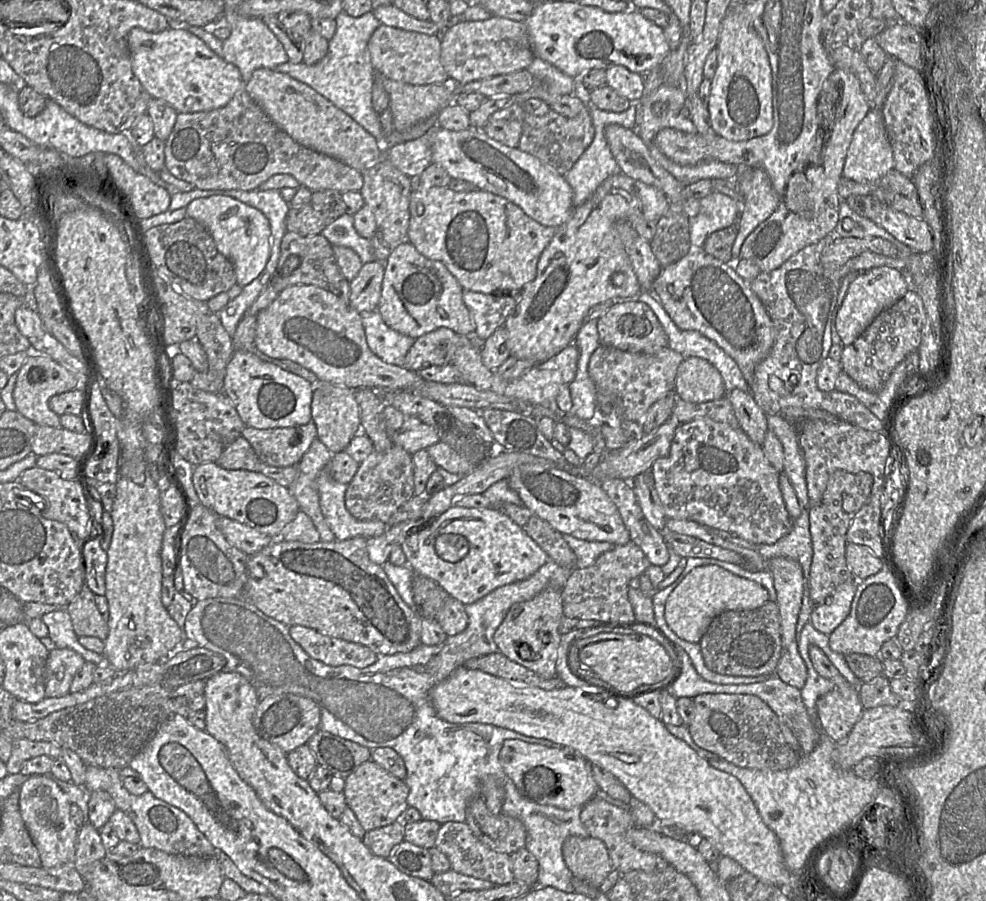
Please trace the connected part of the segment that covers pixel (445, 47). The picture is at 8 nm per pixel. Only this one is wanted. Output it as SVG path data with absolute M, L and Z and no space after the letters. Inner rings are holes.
M491 16L483 21L457 21L452 17L451 25L441 32L440 40L442 65L451 81L456 84L466 84L525 70L535 58L525 22L518 22L499 16Z

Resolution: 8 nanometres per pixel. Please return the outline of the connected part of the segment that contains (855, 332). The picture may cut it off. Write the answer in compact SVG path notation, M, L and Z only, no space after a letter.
M880 266L859 273L850 283L842 305L836 315L836 330L843 343L852 344L883 310L901 299L907 289L907 281L898 270Z

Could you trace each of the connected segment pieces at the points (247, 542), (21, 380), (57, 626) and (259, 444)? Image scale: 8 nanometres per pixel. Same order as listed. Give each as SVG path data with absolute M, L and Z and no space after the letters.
M216 515L216 526L228 543L247 555L252 555L269 546L275 539L225 516Z
M32 346L26 350L29 357L17 373L13 390L13 399L16 410L25 418L37 425L46 425L53 428L62 428L60 416L49 408L49 400L54 395L62 394L78 388L75 375L65 367L54 361L50 356L35 351Z
M65 608L46 613L40 617L48 628L48 637L56 644L57 648L69 648L80 654L85 661L96 665L105 665L104 654L98 654L86 649L78 642L72 622Z
M313 421L294 427L257 429L245 427L241 432L258 459L270 466L296 466L313 440L317 438Z

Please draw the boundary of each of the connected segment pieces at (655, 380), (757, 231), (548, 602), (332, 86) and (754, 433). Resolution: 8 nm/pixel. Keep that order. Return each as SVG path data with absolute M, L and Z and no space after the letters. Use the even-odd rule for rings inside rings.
M599 345L592 353L588 363L588 374L595 385L596 395L617 395L624 406L624 419L627 423L641 423L647 410L665 395L674 392L676 373L683 356L665 347L653 354L632 353L617 348Z
M837 68L825 80L820 96L819 103L823 107L836 104L836 116L819 159L790 176L777 209L749 234L741 247L739 257L755 263L761 272L777 269L804 247L833 234L837 225L840 204L838 182L853 133L870 110L870 103L856 76Z
M546 588L534 598L513 605L494 634L494 642L498 647L498 651L511 661L533 671L542 678L551 679L556 677L558 647L562 636L558 628L562 617L564 617L564 614L561 589ZM521 645L527 645L531 650L529 659L524 660L517 655L517 650Z
M345 11L340 12L340 14L335 18L336 19L336 32L334 34L334 36L332 37L332 39L329 41L329 49L327 54L325 55L325 57L320 60L319 62L313 64L313 65L307 65L304 62L301 62L299 64L294 64L291 62L287 62L284 64L280 64L277 65L274 70L277 72L281 72L281 73L285 73L287 75L289 75L290 77L304 83L307 84L308 86L310 86L312 89L314 89L315 91L317 91L319 94L321 94L323 97L325 97L327 100L329 100L332 104L334 104L337 108L339 108L340 110L342 110L344 113L346 113L347 115L349 115L353 120L355 120L360 126L362 126L367 132L369 132L372 136L374 136L375 138L377 138L379 141L382 142L383 147L384 148L388 148L388 146L392 143L404 143L407 141L413 141L416 140L417 138L421 137L422 135L426 134L426 133L430 133L432 132L435 128L437 128L437 115L431 116L430 118L418 123L417 125L403 131L403 132L393 132L393 122L392 122L392 133L391 134L387 134L385 135L385 132L382 130L381 128L381 124L379 121L379 114L375 112L375 110L373 109L372 106L372 89L375 83L375 69L371 63L371 58L370 58L370 54L368 51L368 41L370 39L370 37L372 36L373 32L382 24L373 14L372 11L367 12L365 14L363 14L360 17L353 17L348 15Z
M733 389L725 395L734 410L740 428L754 442L762 445L768 431L767 415L749 391Z

